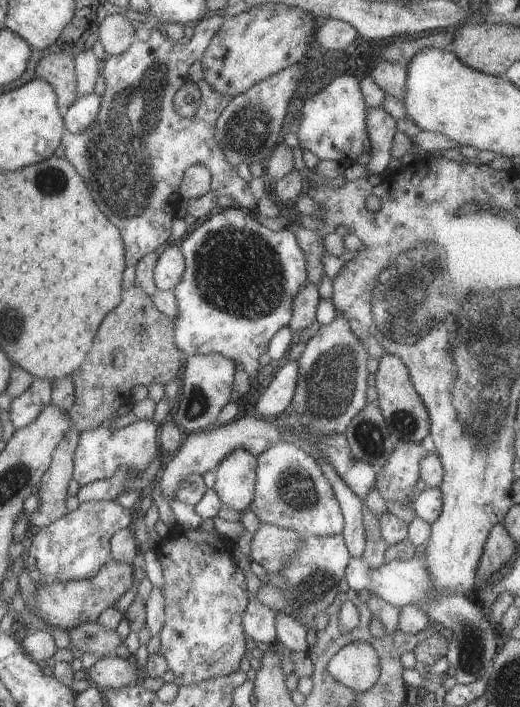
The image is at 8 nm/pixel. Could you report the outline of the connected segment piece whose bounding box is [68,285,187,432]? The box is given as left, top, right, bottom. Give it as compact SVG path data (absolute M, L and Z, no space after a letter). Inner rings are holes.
M134 285L124 291L122 302L113 308L96 332L92 350L71 376L75 382L74 404L68 411L78 432L100 428L114 416L123 396L134 386L168 384L176 380L187 354L174 344L174 321L160 312L151 296Z

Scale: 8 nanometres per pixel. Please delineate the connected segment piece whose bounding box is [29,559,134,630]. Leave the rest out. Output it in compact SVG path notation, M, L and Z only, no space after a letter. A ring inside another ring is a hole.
M107 562L90 580L68 580L68 582L54 582L52 586L37 584L38 591L34 604L29 612L42 618L51 628L70 630L84 623L96 623L98 617L107 608L116 608L116 603L122 595L134 584L134 570L132 564L126 562Z

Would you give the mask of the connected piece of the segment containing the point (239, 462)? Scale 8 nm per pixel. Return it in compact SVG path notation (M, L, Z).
M236 448L218 462L214 489L222 505L240 513L250 506L254 500L256 470L257 457L242 448Z

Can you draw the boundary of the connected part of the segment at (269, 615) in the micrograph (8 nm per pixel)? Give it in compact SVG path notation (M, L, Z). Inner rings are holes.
M258 600L247 604L246 612L242 615L242 626L245 634L255 642L264 644L276 642L275 612Z

